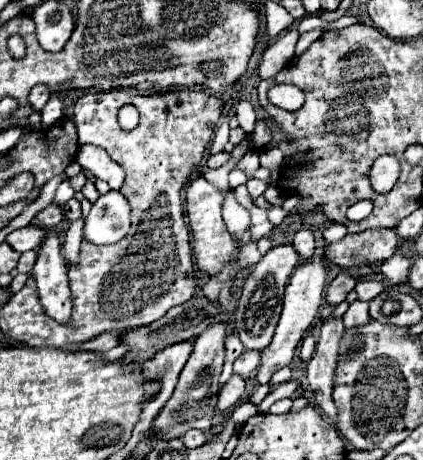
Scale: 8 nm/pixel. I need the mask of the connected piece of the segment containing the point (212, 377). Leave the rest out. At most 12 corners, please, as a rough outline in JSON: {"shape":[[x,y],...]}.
{"shape":[[227,322],[195,338],[171,400],[163,440],[211,428]]}

